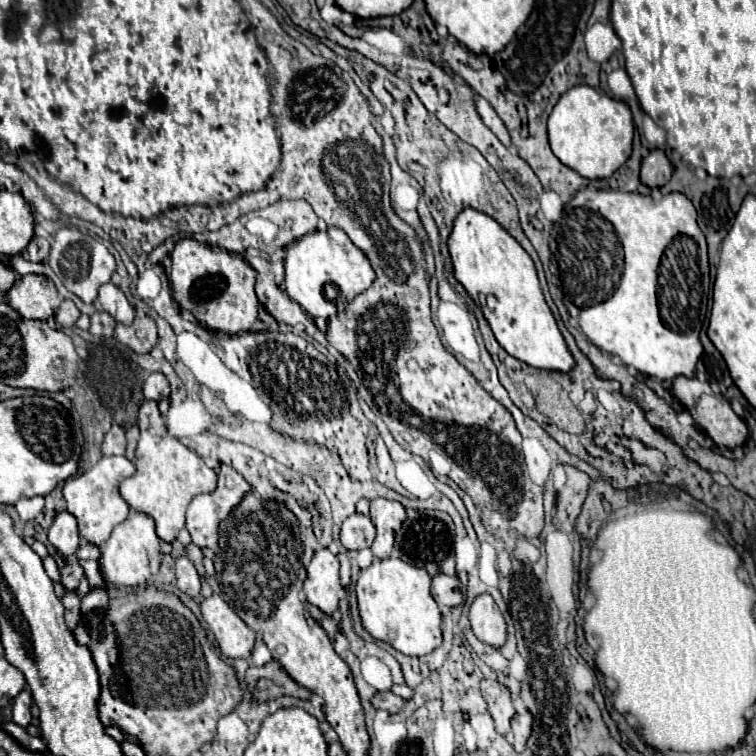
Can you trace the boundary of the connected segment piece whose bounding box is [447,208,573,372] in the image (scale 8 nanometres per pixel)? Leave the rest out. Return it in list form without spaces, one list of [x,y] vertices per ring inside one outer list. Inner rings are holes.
[[[465,208],[453,222],[447,248],[455,278],[483,310],[497,342],[511,356],[541,370],[567,372],[573,368],[573,356],[541,294],[533,260],[499,222],[479,210]]]

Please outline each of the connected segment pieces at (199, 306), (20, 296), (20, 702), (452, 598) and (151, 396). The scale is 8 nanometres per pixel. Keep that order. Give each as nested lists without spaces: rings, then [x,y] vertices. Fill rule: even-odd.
[[[185,238],[175,244],[171,260],[171,290],[181,310],[191,312],[199,324],[211,330],[237,334],[251,328],[259,316],[261,304],[253,290],[255,270],[241,254],[233,254],[223,248],[211,248],[193,238]]]
[[[27,274],[11,286],[7,292],[7,304],[11,304],[21,316],[27,316],[27,320],[47,320],[55,314],[61,300],[49,278]]]
[[[23,690],[15,700],[13,700],[13,722],[19,726],[27,726],[31,722],[31,694]]]
[[[437,574],[431,582],[431,594],[439,606],[459,606],[463,602],[463,594],[459,590],[461,582],[457,576]]]
[[[159,372],[151,374],[143,384],[143,394],[145,394],[147,400],[155,400],[155,402],[169,398],[169,382],[167,382],[167,378],[163,374],[159,374]]]

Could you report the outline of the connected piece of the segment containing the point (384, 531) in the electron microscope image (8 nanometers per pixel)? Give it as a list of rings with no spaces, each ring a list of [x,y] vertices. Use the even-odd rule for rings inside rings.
[[[375,498],[371,500],[369,518],[377,528],[377,536],[371,546],[371,552],[377,558],[389,558],[393,550],[395,530],[399,530],[405,520],[405,508],[399,502],[393,502],[387,498]]]

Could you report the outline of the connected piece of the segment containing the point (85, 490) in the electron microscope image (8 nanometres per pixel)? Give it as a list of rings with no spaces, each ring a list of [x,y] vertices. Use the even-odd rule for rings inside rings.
[[[103,456],[91,470],[65,482],[62,489],[63,500],[67,502],[67,512],[77,518],[79,536],[83,540],[101,546],[109,538],[111,530],[129,516],[129,506],[119,494],[119,484],[133,474],[135,466],[125,456]]]

